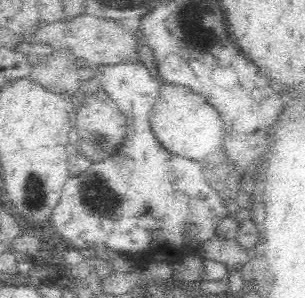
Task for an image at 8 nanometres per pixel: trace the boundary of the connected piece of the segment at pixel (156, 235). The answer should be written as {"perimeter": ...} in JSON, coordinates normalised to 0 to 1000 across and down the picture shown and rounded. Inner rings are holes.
{"perimeter":[[[492,208],[439,211],[439,218],[380,218],[380,225],[311,225],[298,228],[279,245],[295,245],[295,252],[279,252],[285,272],[328,272],[334,279],[334,299],[354,305],[354,319],[380,339],[393,379],[413,393],[413,446],[407,446],[407,466],[393,473],[393,487],[348,527],[331,527],[328,540],[298,544],[289,567],[279,567],[269,581],[259,581],[249,594],[233,591],[216,604],[207,628],[203,661],[197,668],[197,688],[177,701],[170,715],[167,745],[157,758],[154,799],[170,812],[180,836],[216,836],[226,849],[269,849],[292,852],[305,866],[318,856],[348,849],[384,849],[397,862],[397,889],[410,889],[423,899],[462,899],[479,903],[479,896],[518,896],[518,889],[538,889],[577,883],[590,876],[597,862],[610,856],[630,856],[649,846],[649,836],[662,829],[669,815],[689,815],[702,795],[711,795],[725,772],[744,768],[751,755],[751,725],[757,711],[744,705],[744,695],[718,671],[708,644],[689,634],[679,621],[669,621],[669,601],[656,587],[656,567],[643,547],[630,540],[603,540],[603,534],[577,534],[564,527],[557,513],[538,513],[538,500],[525,500],[525,487],[511,487],[511,466],[498,460],[492,433],[485,433],[485,376],[492,359],[511,346],[511,319],[518,319],[518,292],[511,279],[525,272],[511,255],[505,232]]]}

